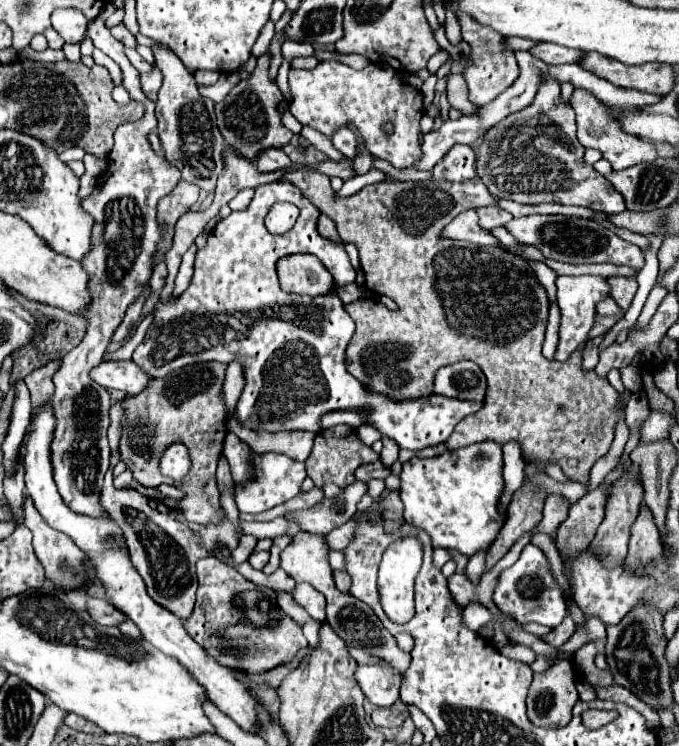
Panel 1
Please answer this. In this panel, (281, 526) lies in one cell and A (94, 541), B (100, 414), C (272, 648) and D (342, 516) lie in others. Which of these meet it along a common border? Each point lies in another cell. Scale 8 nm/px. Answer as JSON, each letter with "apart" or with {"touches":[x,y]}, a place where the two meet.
{"A":{"touches":[139,573]},"B":{"touches":[100,494]},"C":{"touches":[197,584]},"D":{"touches":[292,522]}}

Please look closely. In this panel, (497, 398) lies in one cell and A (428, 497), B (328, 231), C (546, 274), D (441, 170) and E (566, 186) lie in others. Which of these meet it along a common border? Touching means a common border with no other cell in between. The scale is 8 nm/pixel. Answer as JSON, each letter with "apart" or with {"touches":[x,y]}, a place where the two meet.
{"A":{"touches":[476,442]},"B":{"touches":[334,224]},"C":{"touches":[538,280]},"D":{"touches":[454,181]},"E":{"touches":[485,185]}}

